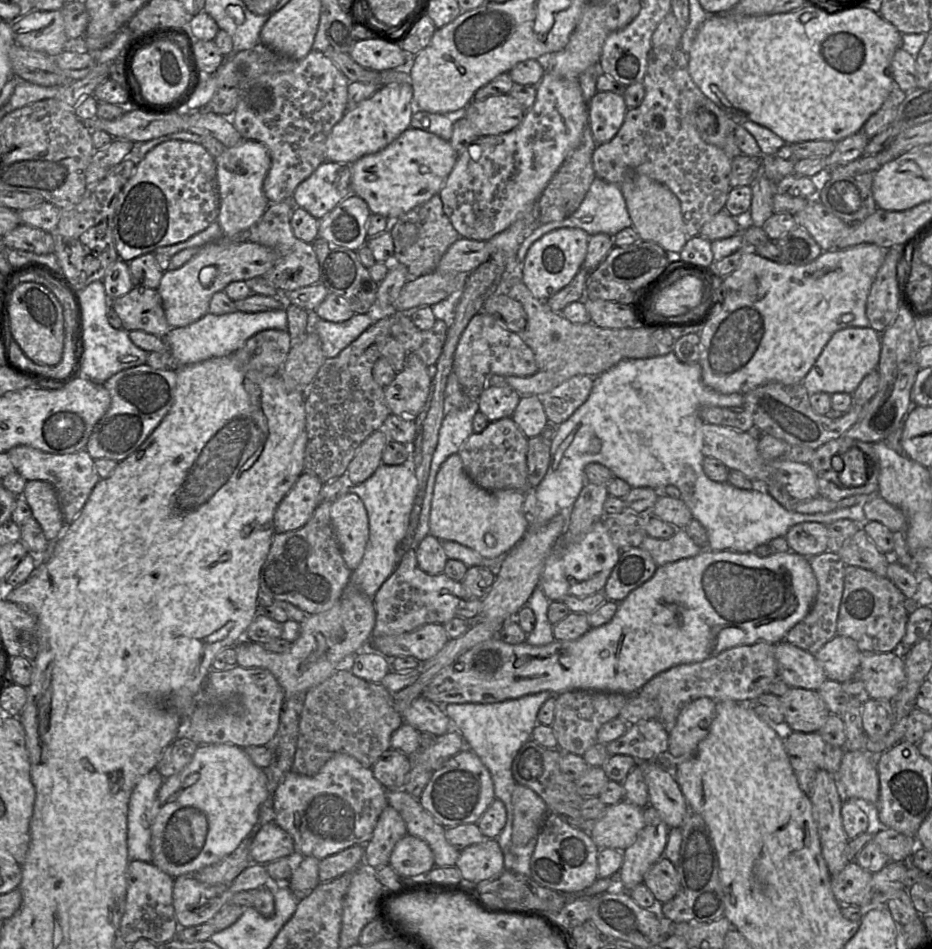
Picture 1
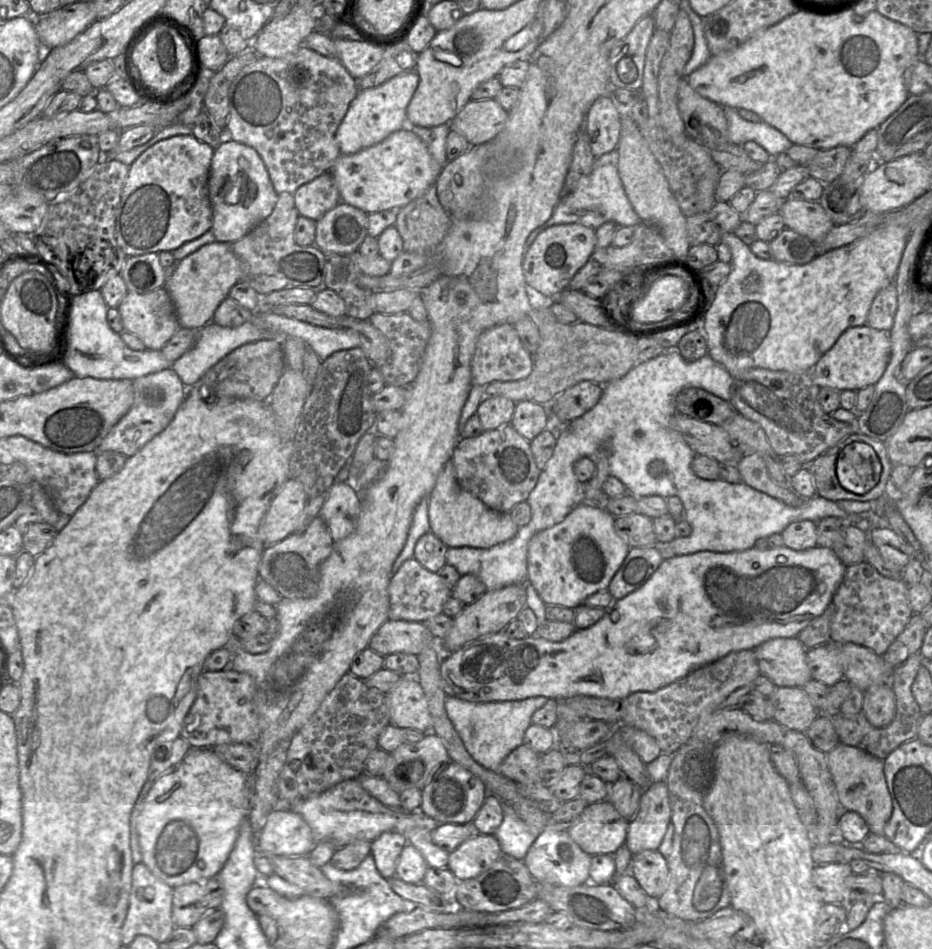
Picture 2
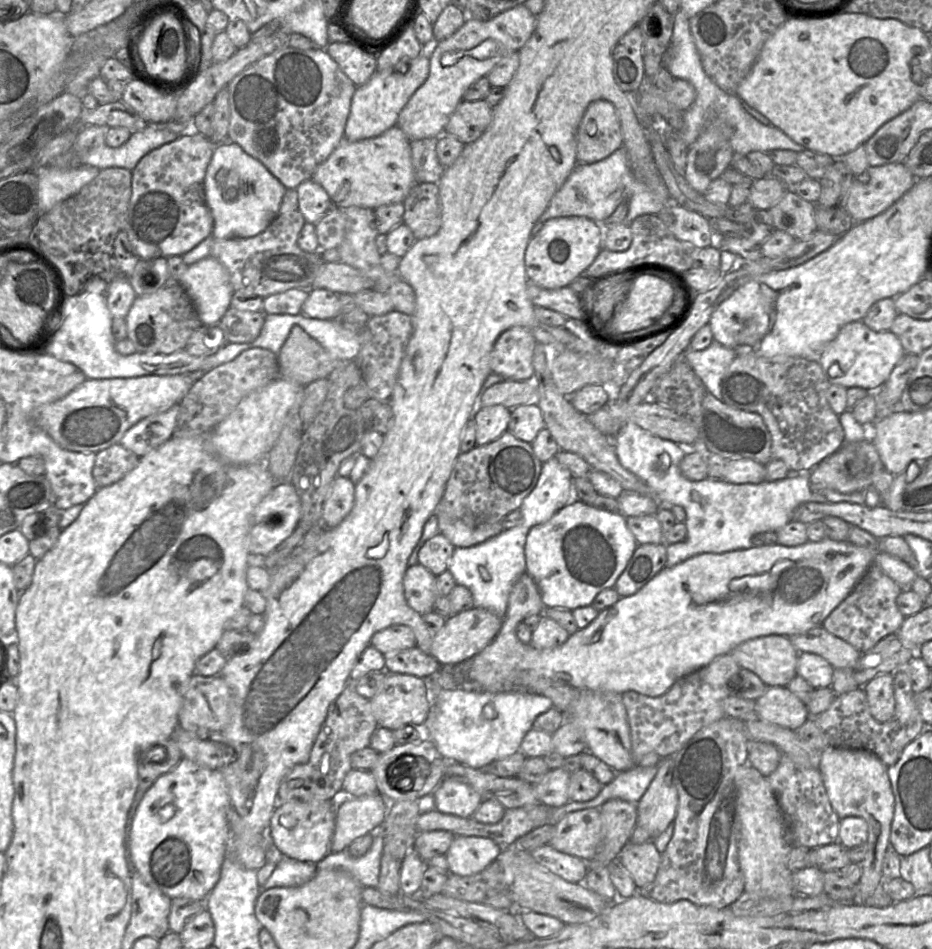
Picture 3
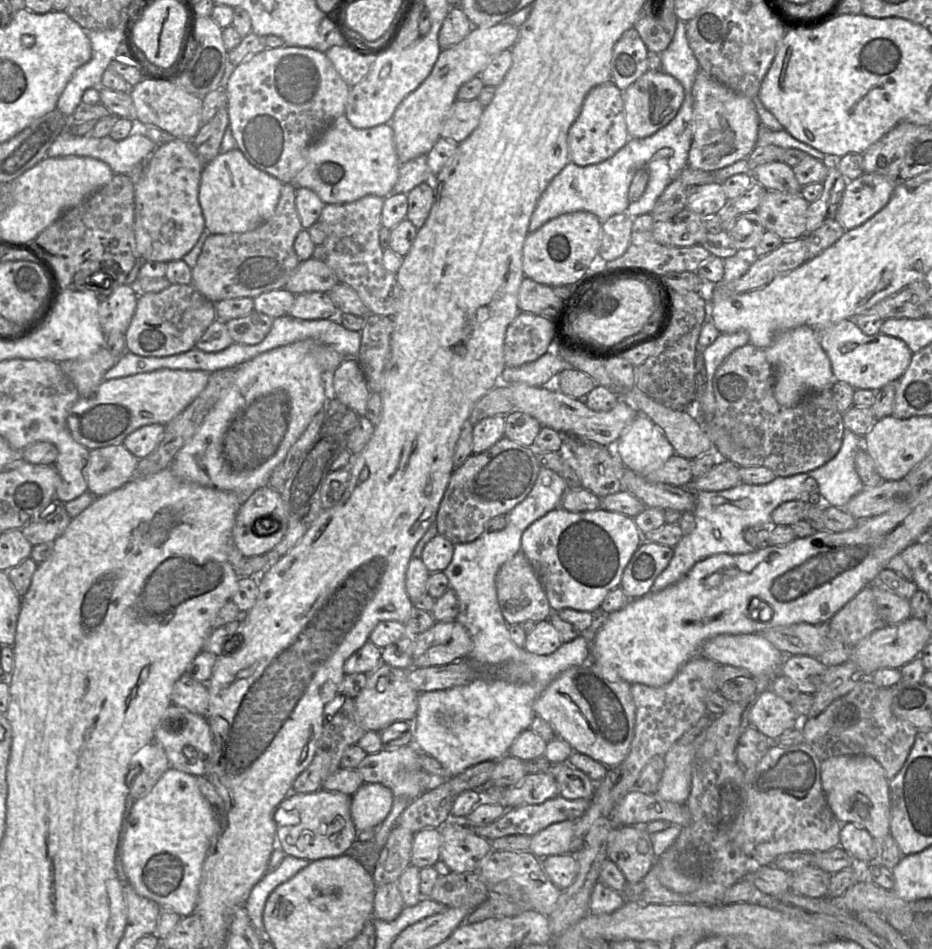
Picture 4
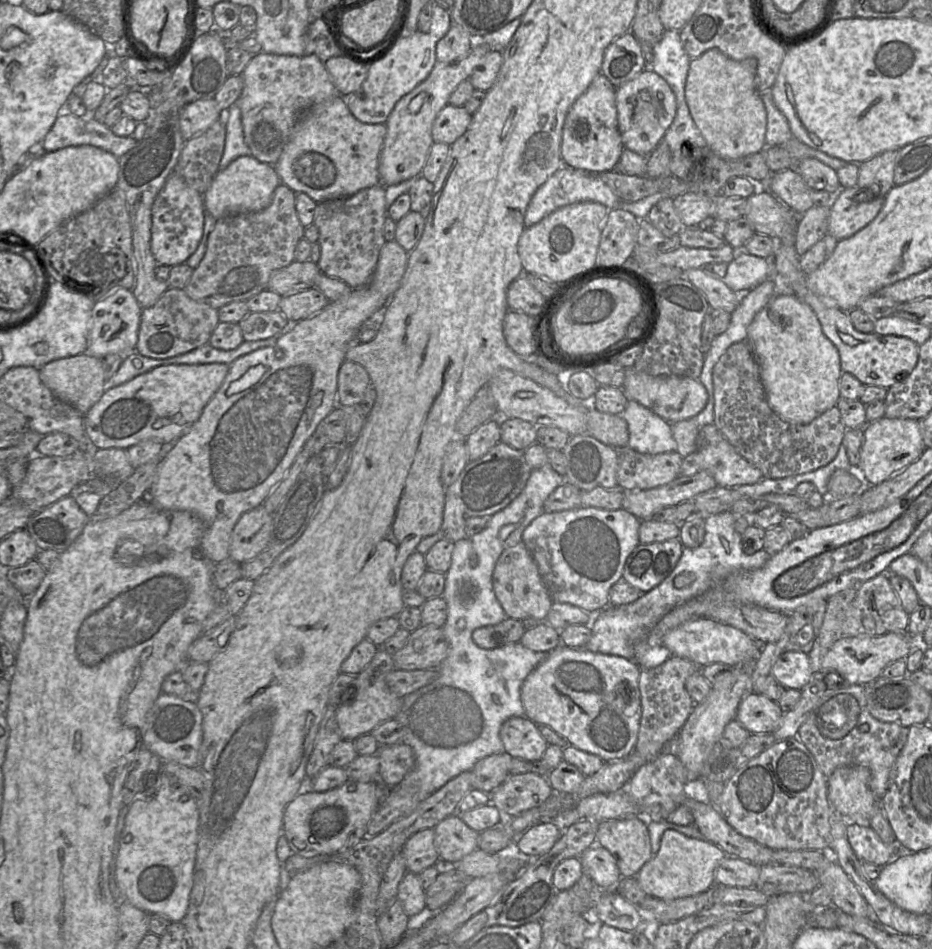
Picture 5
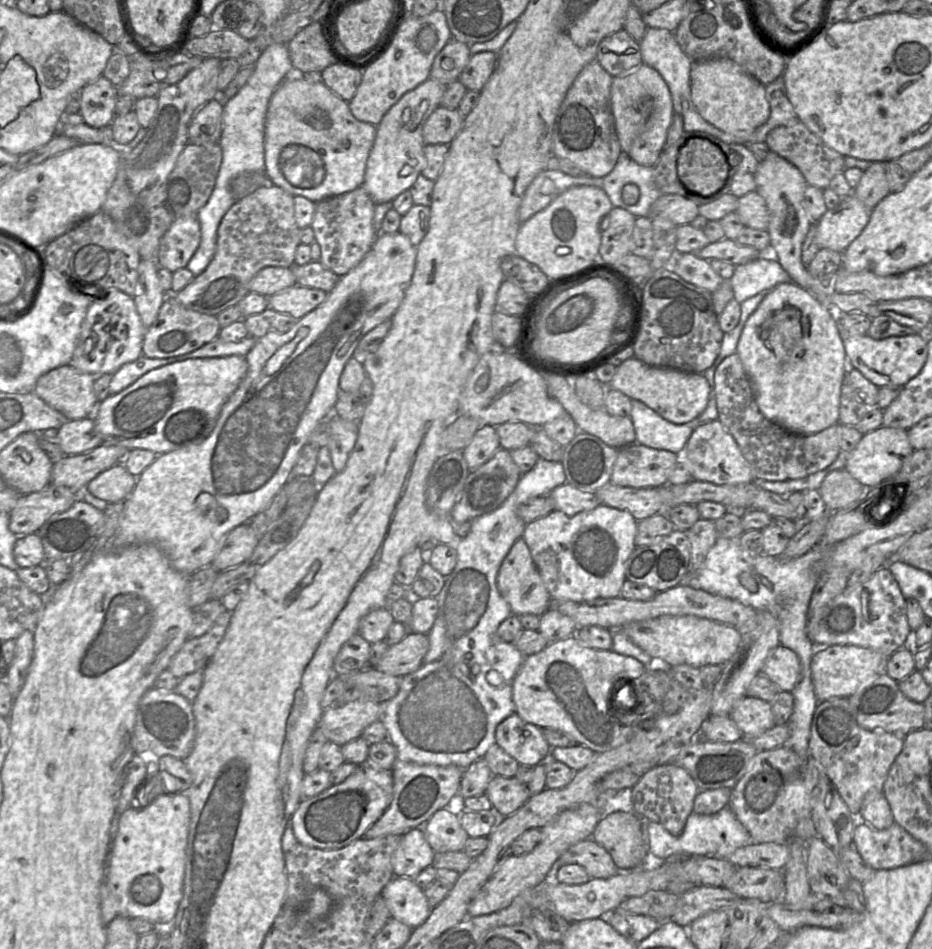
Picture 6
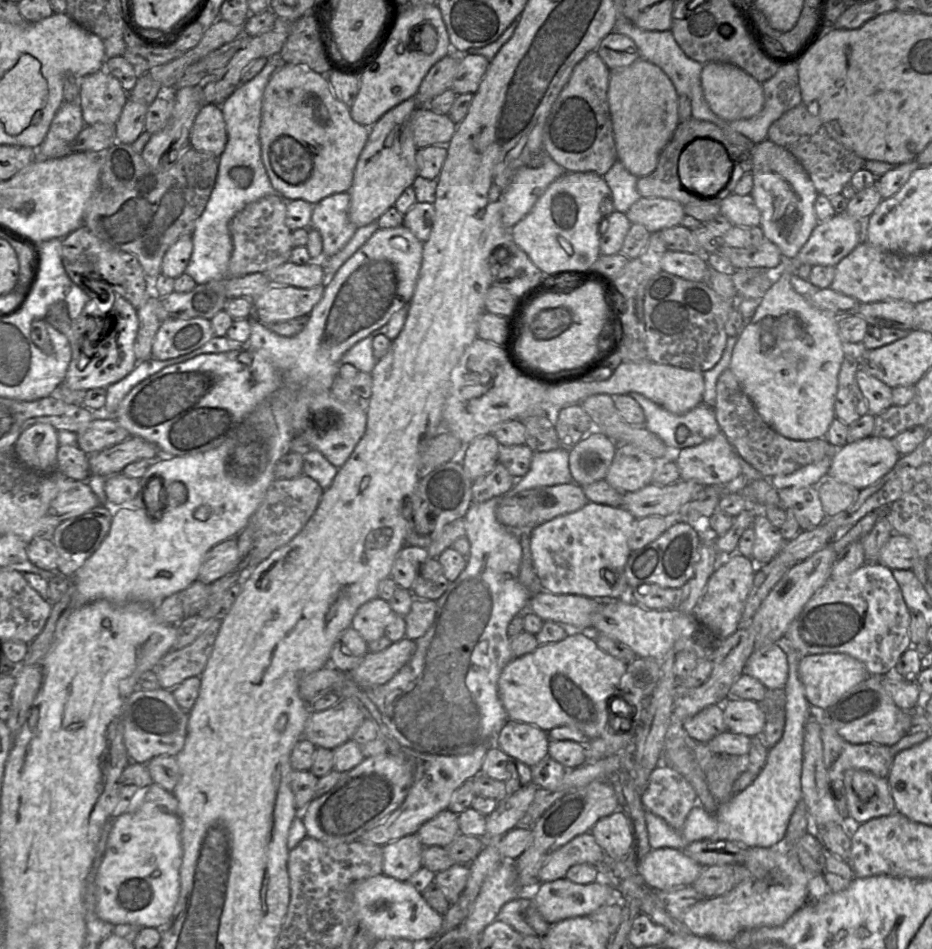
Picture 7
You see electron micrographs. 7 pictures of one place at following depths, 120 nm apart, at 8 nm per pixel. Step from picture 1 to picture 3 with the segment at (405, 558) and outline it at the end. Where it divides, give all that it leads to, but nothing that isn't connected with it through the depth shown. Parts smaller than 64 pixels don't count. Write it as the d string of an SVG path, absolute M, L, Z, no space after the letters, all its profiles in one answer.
M420 564L412 565L405 571L403 590L407 604L420 615L431 612L439 596L436 576Z

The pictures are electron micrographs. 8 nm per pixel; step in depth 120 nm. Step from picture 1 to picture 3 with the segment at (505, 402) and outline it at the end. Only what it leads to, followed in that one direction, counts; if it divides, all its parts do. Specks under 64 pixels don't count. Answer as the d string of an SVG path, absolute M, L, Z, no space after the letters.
M502 405L480 408L474 416L476 446L491 443L508 431L510 417L511 410Z

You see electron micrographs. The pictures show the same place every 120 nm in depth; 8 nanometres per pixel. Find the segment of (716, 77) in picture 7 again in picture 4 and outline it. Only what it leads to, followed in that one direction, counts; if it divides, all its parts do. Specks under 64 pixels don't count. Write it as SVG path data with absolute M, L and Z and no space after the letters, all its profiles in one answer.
M702 70L696 75L693 89L694 135L688 167L710 172L747 159L756 147L761 120L752 99L737 94Z

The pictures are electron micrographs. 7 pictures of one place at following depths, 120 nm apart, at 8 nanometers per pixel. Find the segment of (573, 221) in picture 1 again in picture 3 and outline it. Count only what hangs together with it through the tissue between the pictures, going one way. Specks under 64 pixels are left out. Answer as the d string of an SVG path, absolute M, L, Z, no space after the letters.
M623 146L601 161L591 164L577 163L531 230L530 240L547 221L554 218L582 216L593 221L605 221L626 198L629 200L629 211L623 223L628 226L641 215L657 215L665 206L645 184L636 179L629 166L627 151Z

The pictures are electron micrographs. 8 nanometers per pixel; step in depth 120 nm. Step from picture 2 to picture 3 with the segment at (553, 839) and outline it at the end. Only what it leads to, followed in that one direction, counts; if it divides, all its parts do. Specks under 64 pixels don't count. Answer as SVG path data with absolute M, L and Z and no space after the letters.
M549 844L529 852L537 863L570 883L584 883L587 861L555 850Z

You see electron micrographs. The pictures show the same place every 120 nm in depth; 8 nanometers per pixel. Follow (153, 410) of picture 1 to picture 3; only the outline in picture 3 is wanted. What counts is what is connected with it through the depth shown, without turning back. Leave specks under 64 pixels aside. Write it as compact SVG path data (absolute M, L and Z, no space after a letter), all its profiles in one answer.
M176 404L165 412L143 418L128 429L119 444L143 457L172 437L179 413Z

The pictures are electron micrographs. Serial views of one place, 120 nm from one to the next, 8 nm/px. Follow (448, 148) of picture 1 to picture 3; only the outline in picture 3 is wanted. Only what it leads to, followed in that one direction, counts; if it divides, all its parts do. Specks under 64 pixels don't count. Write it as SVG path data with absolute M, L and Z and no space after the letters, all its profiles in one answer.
M398 127L383 134L349 141L344 138L311 178L328 193L332 207L359 206L377 209L382 205L403 202L416 184L411 155L411 140Z

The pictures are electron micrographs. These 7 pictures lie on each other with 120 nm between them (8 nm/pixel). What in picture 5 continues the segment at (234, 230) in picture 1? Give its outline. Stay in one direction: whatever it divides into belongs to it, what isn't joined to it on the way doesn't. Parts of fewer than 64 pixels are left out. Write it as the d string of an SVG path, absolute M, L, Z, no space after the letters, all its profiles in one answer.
M252 155L240 156L214 177L203 195L205 211L215 219L226 215L261 211L270 205L274 192L281 183L274 165L263 163Z

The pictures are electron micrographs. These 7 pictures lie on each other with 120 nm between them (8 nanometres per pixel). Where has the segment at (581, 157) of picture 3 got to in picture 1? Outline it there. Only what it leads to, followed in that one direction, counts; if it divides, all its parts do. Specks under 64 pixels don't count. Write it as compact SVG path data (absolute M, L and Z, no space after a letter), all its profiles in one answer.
M597 92L588 106L588 123L596 144L611 141L624 123L628 107L622 95Z

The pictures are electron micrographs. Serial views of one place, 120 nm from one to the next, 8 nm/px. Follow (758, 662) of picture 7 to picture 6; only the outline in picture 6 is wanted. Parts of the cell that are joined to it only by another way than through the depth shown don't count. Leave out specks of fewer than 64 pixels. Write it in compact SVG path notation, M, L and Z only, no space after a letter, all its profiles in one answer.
M780 645L768 654L761 673L776 683L781 691L786 692L791 692L802 678L799 657Z

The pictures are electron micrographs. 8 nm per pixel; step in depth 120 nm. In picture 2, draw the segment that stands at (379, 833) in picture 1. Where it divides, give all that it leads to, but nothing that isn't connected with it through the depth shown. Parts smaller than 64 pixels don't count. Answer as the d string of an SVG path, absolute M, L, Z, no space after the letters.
M384 832L371 842L370 853L383 878L395 876L398 859L407 843L405 836L396 832Z

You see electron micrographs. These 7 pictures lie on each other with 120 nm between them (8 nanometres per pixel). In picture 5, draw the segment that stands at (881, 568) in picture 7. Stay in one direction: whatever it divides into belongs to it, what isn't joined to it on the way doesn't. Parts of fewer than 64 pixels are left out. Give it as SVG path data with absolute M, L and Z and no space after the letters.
M882 573L861 583L854 600L849 606L842 624L843 637L882 636L890 632L907 632L910 615L905 612L902 604L890 584L888 573Z

